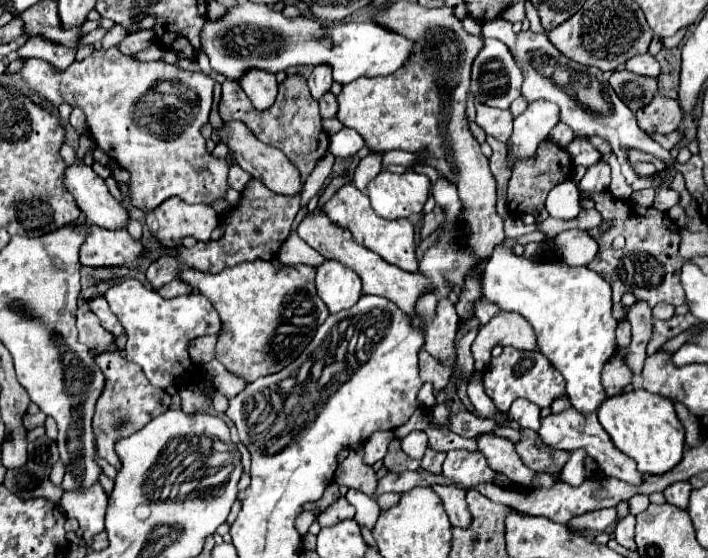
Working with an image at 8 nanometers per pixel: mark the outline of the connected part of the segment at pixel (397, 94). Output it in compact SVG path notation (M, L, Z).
M396 1L384 11L380 11L374 17L376 23L384 23L384 27L408 37L414 41L412 57L404 63L404 67L392 75L386 77L360 77L348 85L342 87L342 93L338 95L338 119L344 123L344 127L356 129L364 141L366 147L374 153L384 153L390 149L402 149L402 151L420 151L426 149L428 155L422 155L420 161L428 161L428 165L436 167L440 175L446 175L456 183L458 195L462 199L462 215L464 219L464 243L468 243L480 259L486 259L494 245L504 241L504 223L496 213L496 181L488 169L488 159L480 151L480 143L472 137L468 131L466 121L466 93L470 87L470 67L474 57L478 55L482 47L482 37L468 35L462 29L462 23L454 17L450 7L438 7L438 9L426 9L418 3L410 1Z

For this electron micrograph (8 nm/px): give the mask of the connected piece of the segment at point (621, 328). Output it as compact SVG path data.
M620 321L616 328L618 347L627 347L631 342L631 325L628 321Z

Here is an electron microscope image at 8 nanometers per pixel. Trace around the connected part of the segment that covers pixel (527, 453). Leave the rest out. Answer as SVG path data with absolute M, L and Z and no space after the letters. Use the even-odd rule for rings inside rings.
M522 427L518 431L520 431L520 441L514 445L516 453L532 471L556 473L566 465L568 455L564 451L556 451L554 447L542 443L536 431L528 431Z

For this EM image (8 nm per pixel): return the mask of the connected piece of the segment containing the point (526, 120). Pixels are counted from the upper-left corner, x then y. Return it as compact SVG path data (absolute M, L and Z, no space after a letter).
M534 101L528 109L514 119L514 131L506 141L508 167L512 169L516 161L530 159L536 155L536 147L544 141L550 129L558 123L558 107L546 101Z

